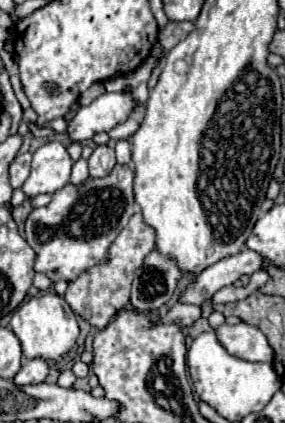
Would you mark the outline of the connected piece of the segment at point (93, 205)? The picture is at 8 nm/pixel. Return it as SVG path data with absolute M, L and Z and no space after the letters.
M116 165L108 177L90 177L82 185L68 183L54 193L46 207L32 209L26 219L26 241L36 253L36 273L44 273L52 281L72 281L88 267L104 261L112 239L136 211L132 185L134 171L128 165Z

